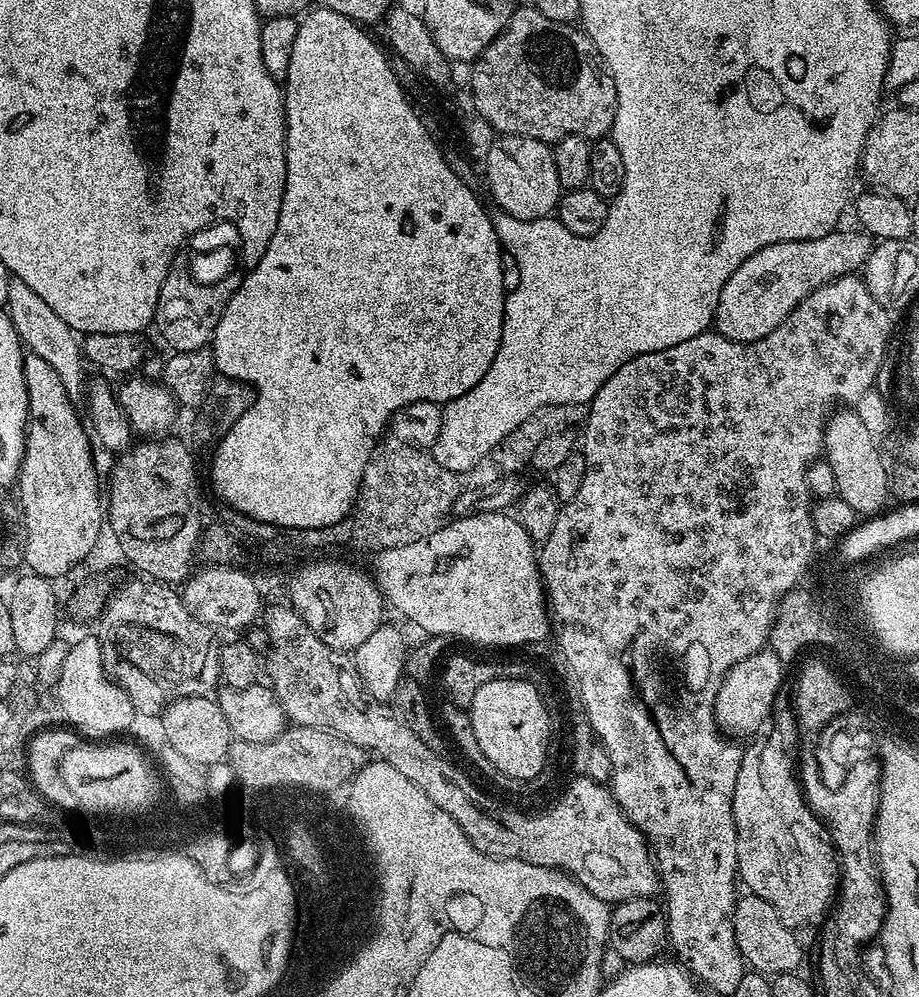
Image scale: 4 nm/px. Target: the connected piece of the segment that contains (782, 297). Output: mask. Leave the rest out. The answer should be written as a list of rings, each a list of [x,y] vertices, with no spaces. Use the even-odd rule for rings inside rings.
[[[837,230],[813,240],[778,242],[750,254],[750,258],[746,258],[746,262],[742,262],[742,266],[738,266],[734,274],[730,274],[726,286],[722,286],[722,294],[716,303],[715,331],[734,342],[743,344],[766,338],[766,334],[770,334],[777,328],[814,290],[818,290],[823,284],[828,284],[840,276],[859,273],[872,253],[873,237],[863,230],[844,231]]]

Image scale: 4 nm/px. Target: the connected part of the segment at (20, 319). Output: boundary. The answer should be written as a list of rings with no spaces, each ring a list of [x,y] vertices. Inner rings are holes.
[[[15,278],[10,280],[5,305],[21,344],[28,352],[43,358],[58,373],[58,378],[62,378],[66,394],[70,394],[72,401],[79,401],[86,392],[86,375],[84,376],[86,361],[77,333],[73,332],[70,326],[66,326],[66,322],[62,322],[62,318],[58,318],[58,314],[54,314],[54,310],[50,310],[50,306],[46,306],[46,302],[42,302],[42,298],[38,298],[38,294],[34,294],[34,290],[30,290],[30,286],[26,286],[26,282],[21,280]]]

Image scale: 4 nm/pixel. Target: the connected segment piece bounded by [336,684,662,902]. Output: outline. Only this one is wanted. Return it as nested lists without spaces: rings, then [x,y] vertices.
[[[336,686],[342,692],[342,702],[340,706],[350,704],[352,708],[340,710],[340,714],[350,712],[350,724],[354,720],[356,728],[354,730],[374,730],[374,726],[380,726],[380,736],[382,736],[382,748],[375,748],[371,755],[384,760],[394,770],[398,770],[405,778],[410,778],[426,798],[434,802],[466,834],[466,838],[474,845],[479,852],[485,856],[494,856],[502,860],[521,860],[530,862],[534,866],[541,864],[559,864],[560,871],[567,872],[569,876],[575,876],[578,883],[583,888],[590,890],[598,899],[605,902],[619,902],[622,900],[633,900],[643,896],[655,897],[661,891],[660,876],[656,872],[656,862],[652,859],[652,853],[648,846],[648,841],[644,833],[638,831],[624,816],[624,811],[620,809],[620,804],[614,798],[611,787],[607,783],[600,783],[590,779],[585,774],[575,777],[575,787],[572,788],[567,799],[560,803],[554,814],[540,816],[539,819],[525,819],[522,816],[513,815],[504,809],[503,803],[495,802],[467,776],[460,768],[455,768],[444,756],[439,756],[426,741],[420,740],[420,736],[413,725],[407,724],[403,716],[396,711],[391,703],[374,698],[366,686]]]

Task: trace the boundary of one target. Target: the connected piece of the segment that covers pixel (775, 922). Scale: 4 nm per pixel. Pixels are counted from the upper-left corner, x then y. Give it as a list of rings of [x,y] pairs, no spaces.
[[[744,894],[737,899],[734,910],[734,938],[738,942],[738,950],[744,955],[745,965],[751,971],[763,972],[773,978],[784,973],[795,973],[804,960],[804,952],[800,949],[800,940],[795,931],[778,918],[778,910],[770,906],[762,898]]]

